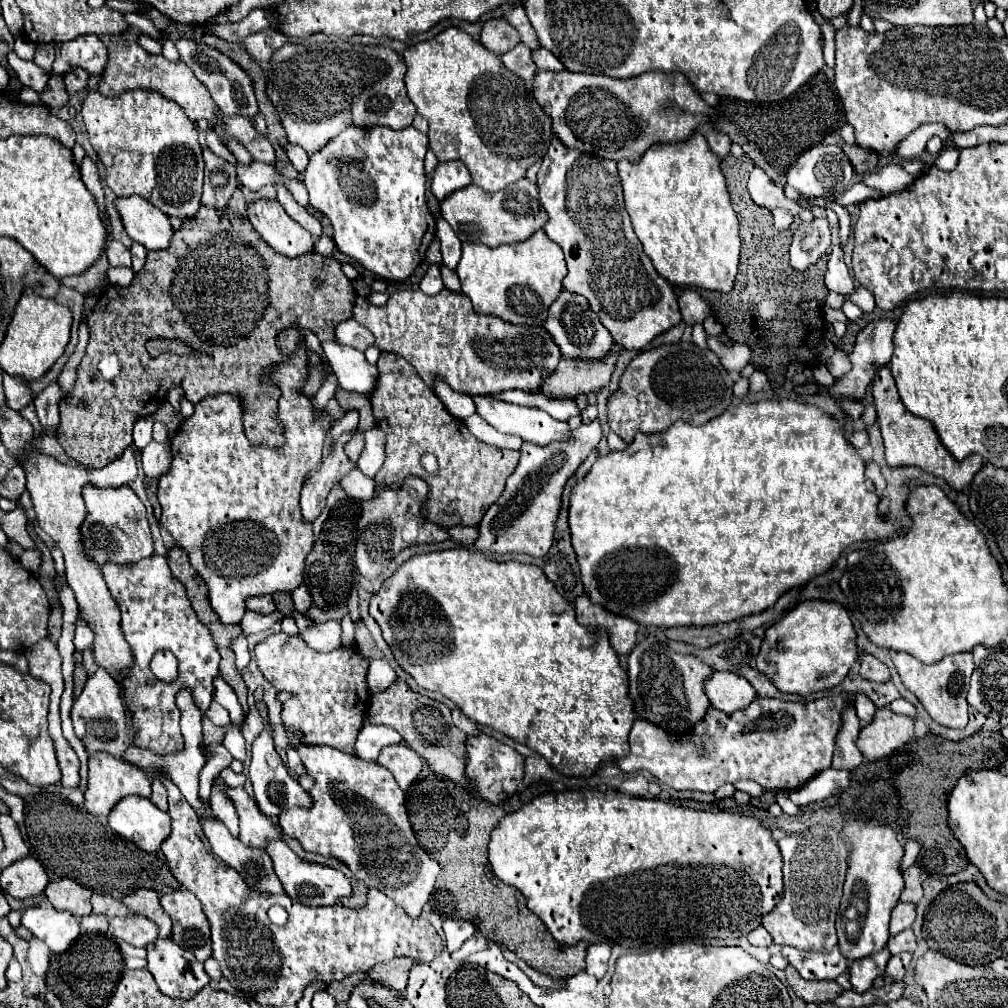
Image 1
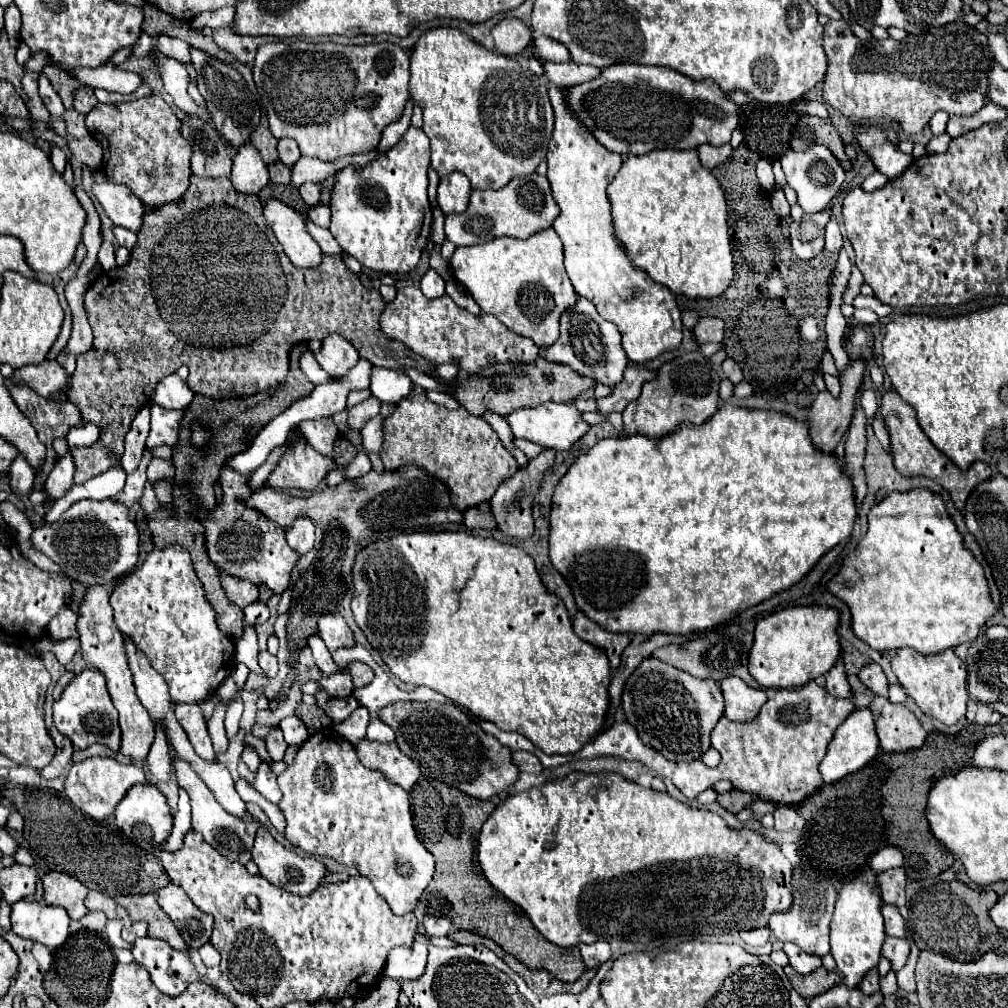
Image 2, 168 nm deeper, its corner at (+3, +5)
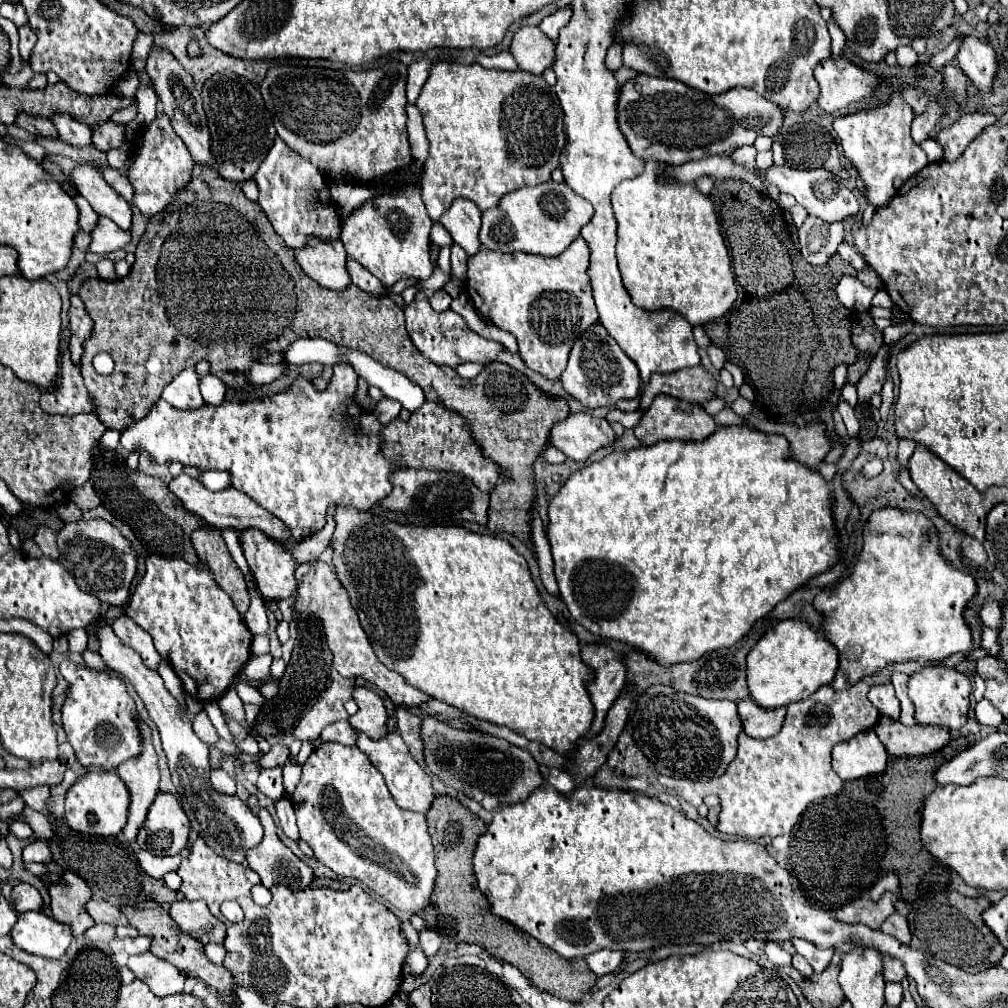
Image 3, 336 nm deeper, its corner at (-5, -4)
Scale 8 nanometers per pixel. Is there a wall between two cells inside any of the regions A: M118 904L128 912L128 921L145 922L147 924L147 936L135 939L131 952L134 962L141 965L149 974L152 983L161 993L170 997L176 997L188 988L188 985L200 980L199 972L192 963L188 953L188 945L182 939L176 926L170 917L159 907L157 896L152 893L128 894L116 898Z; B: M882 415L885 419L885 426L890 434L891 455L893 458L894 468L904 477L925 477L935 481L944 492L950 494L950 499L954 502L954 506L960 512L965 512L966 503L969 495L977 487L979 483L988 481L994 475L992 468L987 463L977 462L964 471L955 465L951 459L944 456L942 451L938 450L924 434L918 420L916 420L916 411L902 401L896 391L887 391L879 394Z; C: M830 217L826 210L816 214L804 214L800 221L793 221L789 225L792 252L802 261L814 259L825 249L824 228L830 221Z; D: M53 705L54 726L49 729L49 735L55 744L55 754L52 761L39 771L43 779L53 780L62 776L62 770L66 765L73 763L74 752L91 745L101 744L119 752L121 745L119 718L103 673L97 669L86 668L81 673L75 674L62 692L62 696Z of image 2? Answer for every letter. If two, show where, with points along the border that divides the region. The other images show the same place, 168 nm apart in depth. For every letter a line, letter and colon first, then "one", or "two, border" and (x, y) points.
A: two, border (147, 936), (163, 939), (176, 950), (181, 950), (186, 954)
B: one
C: one
D: two, border (54, 725), (71, 742), (72, 747), (76, 750)

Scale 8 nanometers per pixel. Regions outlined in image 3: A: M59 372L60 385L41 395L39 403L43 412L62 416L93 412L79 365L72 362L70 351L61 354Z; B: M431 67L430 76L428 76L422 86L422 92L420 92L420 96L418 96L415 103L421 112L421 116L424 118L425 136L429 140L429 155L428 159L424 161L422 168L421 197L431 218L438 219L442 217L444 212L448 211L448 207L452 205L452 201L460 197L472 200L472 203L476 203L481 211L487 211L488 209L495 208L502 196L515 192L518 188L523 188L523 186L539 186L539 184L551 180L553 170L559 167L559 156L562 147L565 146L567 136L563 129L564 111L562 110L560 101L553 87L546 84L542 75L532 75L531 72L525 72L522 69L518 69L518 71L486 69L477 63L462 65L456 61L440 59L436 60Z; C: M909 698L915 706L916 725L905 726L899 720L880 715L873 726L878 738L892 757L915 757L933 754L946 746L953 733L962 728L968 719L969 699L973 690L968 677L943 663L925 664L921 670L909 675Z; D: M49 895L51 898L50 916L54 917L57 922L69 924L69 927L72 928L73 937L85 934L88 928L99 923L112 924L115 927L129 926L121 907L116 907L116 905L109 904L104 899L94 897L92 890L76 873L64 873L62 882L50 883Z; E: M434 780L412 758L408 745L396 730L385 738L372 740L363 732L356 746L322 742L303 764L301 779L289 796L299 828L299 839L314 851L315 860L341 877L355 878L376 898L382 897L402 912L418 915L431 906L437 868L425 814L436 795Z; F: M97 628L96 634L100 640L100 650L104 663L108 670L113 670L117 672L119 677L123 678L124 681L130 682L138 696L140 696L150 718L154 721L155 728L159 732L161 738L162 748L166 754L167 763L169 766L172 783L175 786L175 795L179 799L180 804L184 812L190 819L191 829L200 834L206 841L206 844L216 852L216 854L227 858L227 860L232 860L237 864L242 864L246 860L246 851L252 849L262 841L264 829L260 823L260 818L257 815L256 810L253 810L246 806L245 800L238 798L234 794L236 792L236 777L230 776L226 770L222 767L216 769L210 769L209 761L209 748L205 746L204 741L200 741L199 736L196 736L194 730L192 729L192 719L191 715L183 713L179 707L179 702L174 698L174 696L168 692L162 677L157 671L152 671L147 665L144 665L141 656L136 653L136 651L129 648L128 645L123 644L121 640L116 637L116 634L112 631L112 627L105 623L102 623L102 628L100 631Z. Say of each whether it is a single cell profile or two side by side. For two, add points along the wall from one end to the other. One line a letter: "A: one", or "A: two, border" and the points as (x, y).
A: one
B: one
C: two, border (916, 723), (940, 725), (946, 727), (952, 733)
D: two, border (93, 897), (85, 904), (85, 909), (95, 923)
E: two, border (355, 746), (367, 756), (373, 767), (383, 778), (392, 798), (400, 807), (424, 814)
F: two, border (211, 770), (209, 772), (209, 782), (211, 785), (217, 791), (234, 795)

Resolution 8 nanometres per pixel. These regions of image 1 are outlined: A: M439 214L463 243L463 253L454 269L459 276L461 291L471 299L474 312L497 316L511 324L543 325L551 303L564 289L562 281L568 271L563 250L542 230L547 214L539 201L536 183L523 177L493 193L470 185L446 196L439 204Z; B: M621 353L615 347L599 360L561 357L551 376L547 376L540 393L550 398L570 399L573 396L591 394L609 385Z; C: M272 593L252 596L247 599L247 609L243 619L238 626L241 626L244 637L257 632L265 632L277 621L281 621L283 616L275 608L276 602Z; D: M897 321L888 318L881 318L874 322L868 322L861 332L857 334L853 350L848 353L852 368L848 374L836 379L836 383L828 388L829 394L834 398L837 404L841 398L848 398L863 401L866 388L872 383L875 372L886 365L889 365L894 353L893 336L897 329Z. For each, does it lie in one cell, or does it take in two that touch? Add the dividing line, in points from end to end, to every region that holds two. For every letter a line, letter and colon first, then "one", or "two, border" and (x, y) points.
A: two, border (541, 230), (537, 229), (520, 241), (496, 247), (474, 241), (463, 243)
B: one
C: two, border (248, 610), (251, 609), (259, 613), (276, 611)
D: one

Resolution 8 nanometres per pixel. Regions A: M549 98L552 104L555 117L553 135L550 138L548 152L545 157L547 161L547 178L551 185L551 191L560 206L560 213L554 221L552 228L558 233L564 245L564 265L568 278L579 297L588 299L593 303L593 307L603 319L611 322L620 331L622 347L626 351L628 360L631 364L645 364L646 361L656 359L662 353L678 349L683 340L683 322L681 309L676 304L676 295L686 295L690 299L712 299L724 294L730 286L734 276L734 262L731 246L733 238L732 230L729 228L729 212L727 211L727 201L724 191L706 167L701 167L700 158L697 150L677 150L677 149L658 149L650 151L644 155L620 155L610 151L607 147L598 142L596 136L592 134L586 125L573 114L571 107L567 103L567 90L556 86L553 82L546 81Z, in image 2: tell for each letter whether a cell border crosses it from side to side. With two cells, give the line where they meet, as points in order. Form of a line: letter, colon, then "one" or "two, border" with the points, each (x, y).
A: two, border (623, 157), (619, 169), (605, 188), (612, 233), (631, 264), (674, 296)

